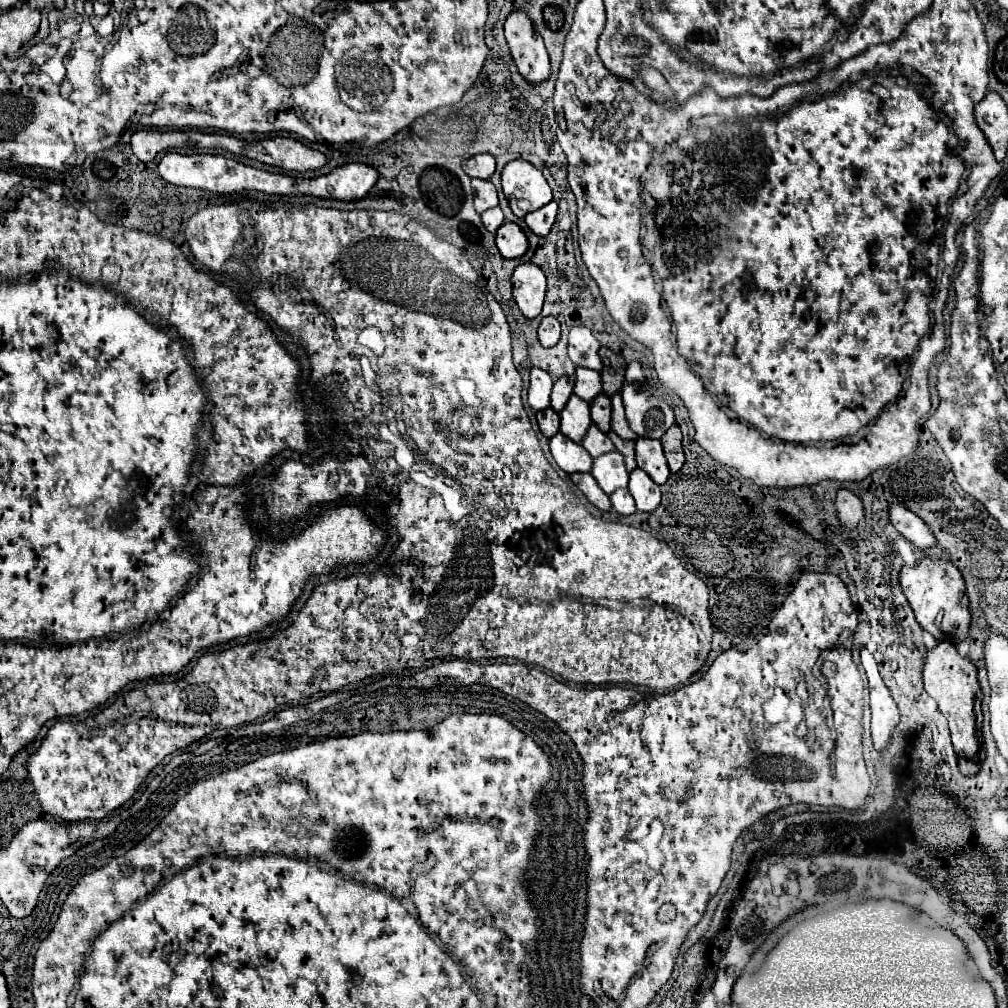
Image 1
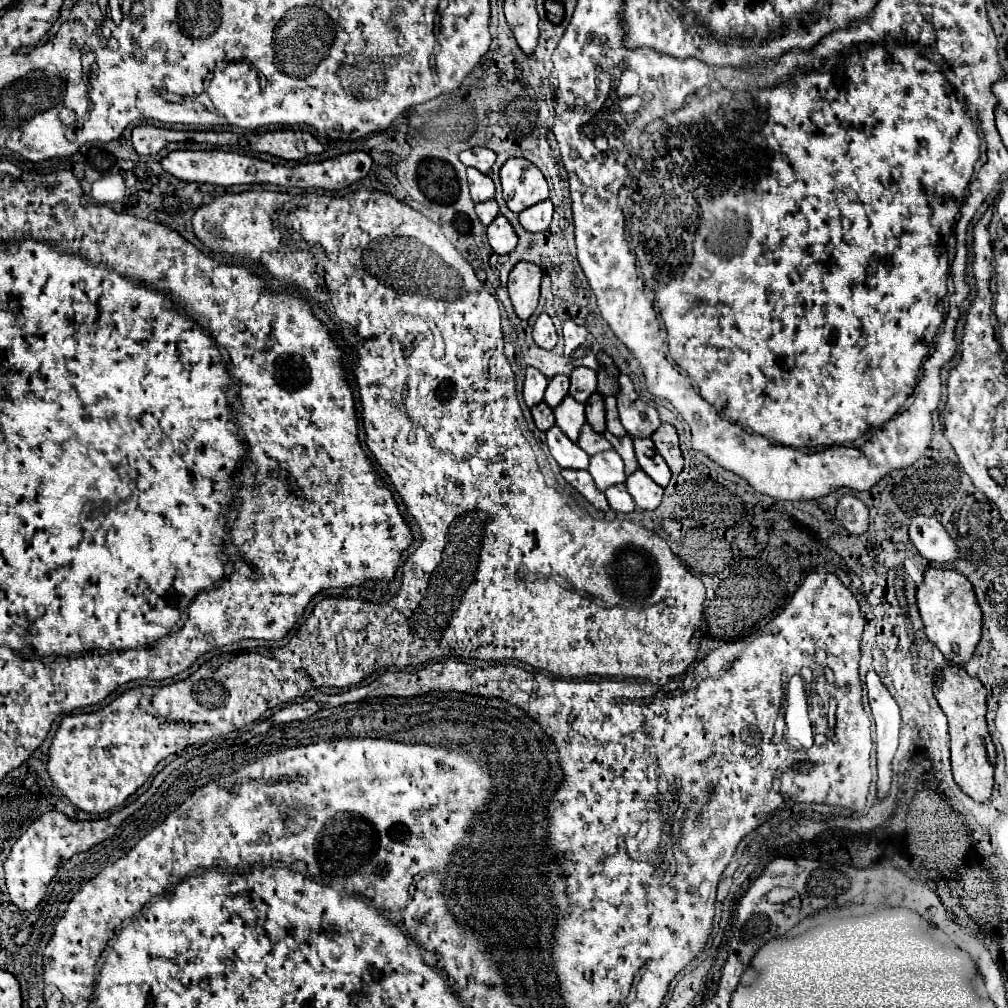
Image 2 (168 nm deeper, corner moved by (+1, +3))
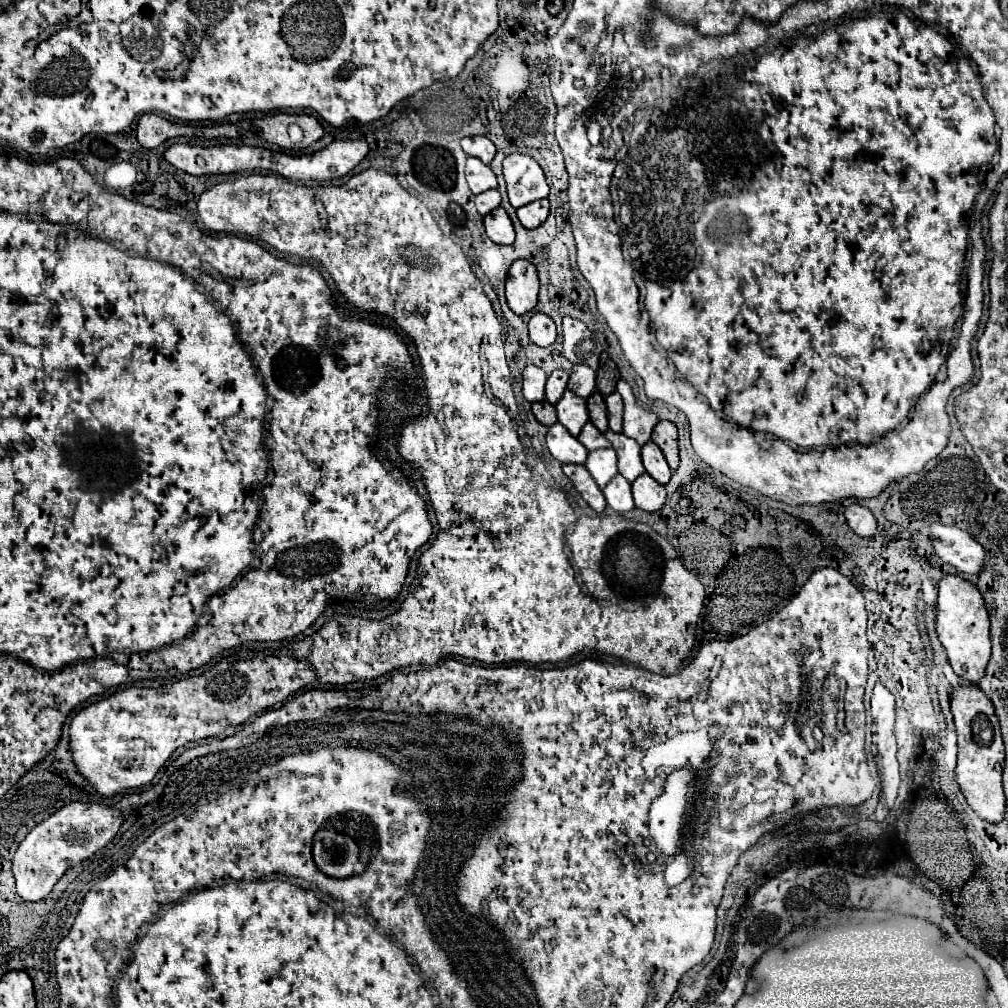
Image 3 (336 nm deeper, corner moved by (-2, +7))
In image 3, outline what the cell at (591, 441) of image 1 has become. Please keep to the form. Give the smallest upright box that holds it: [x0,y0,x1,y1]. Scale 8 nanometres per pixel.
[577,421,611,451]

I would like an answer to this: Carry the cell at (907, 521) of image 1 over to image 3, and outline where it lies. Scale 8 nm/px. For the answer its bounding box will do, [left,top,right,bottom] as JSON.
[929,523,985,573]

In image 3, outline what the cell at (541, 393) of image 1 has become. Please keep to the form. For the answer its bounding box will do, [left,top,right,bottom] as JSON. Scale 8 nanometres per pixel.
[523,365,547,403]

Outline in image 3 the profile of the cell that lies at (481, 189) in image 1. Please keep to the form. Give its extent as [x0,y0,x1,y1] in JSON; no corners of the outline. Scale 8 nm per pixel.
[465,157,497,195]

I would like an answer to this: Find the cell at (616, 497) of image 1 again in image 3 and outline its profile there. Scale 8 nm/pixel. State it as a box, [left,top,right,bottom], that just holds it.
[603,475,635,513]

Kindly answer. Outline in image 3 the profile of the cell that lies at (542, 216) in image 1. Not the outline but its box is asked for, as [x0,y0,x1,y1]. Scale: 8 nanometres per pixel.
[517,199,549,229]

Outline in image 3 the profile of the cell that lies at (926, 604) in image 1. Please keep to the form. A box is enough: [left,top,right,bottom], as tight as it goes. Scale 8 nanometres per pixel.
[935,575,991,685]

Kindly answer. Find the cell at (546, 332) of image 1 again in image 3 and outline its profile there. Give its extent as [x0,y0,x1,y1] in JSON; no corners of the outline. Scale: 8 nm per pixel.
[529,313,555,347]

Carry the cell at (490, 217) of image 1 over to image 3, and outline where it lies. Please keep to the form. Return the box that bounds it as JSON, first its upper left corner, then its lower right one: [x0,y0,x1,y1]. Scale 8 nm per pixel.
[475,189,501,215]

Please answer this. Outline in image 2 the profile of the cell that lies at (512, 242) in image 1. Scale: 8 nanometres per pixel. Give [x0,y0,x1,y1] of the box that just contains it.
[488,215,518,253]

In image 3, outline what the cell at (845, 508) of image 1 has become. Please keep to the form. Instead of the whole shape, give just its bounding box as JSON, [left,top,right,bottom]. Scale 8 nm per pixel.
[845,503,877,537]

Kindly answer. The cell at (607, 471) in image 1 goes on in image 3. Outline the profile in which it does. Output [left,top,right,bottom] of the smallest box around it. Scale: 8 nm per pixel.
[585,447,617,489]

